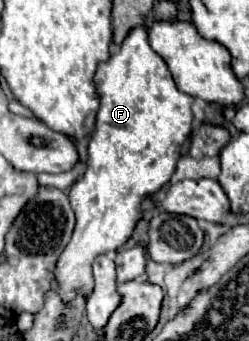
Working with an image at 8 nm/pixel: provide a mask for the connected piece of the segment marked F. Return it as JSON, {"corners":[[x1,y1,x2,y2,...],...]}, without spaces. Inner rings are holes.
{"corners":[[134,28,124,40,118,54,110,56,110,60,98,64,94,74,94,88,100,98,100,108,96,116,96,130,88,144,88,160,86,172,80,180,76,180,70,188,70,204,76,212,76,228,74,234,60,254,52,278,56,282,56,294,68,306,78,294,88,298,94,290,92,280,92,262,96,256,118,250,134,232,136,224,142,220,142,202,156,194,164,184,170,182,176,162,182,156,182,148,192,132,192,96,180,92,174,84,174,78,166,66,166,62,150,48,146,28]]}

